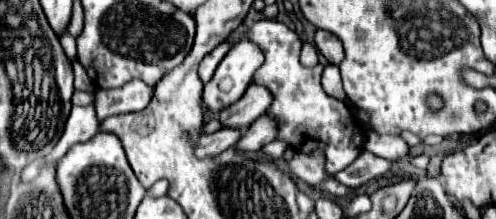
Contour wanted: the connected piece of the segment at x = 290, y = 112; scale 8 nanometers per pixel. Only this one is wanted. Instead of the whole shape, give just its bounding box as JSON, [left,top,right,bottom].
[248,19,364,197]

